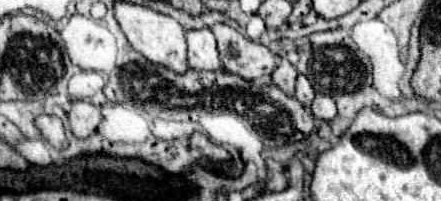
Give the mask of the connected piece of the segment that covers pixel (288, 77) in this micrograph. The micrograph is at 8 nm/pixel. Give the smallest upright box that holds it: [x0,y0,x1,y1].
[272,60,298,96]

